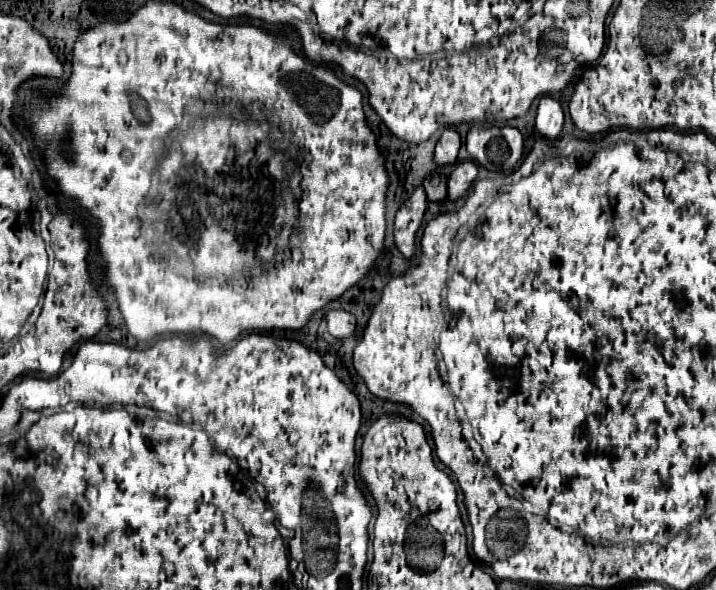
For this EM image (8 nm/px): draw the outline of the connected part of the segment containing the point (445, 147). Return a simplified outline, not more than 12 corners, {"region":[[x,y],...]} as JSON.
{"region":[[446,129],[436,143],[436,165],[458,159],[460,135]]}

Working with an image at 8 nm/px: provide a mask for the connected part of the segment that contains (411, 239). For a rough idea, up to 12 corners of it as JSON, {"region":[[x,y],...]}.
{"region":[[418,187],[396,213],[394,241],[398,251],[416,255],[416,233],[428,201]]}

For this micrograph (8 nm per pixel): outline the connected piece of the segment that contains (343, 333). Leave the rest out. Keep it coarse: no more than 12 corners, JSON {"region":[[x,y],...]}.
{"region":[[342,309],[330,311],[332,337],[350,337],[356,317]]}

